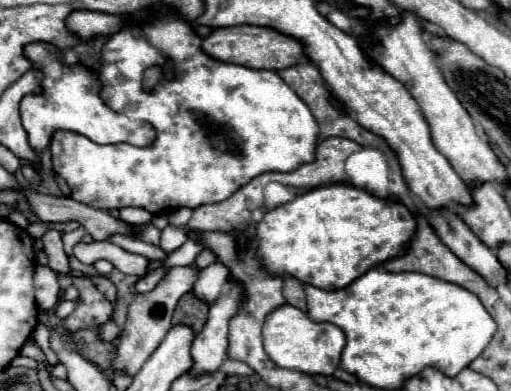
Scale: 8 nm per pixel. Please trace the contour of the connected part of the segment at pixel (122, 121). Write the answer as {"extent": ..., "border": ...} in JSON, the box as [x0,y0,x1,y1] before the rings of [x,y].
{"extent":[19,41,155,153],"border":[[[33,41],[23,47],[23,55],[43,73],[41,93],[25,95],[19,103],[21,123],[27,133],[27,141],[35,153],[41,153],[49,147],[55,131],[73,131],[85,135],[99,145],[129,143],[135,147],[147,147],[155,141],[155,129],[151,125],[131,125],[131,119],[125,113],[117,113],[101,99],[101,79],[97,73],[89,71],[83,63],[67,65],[61,61],[61,51],[45,41]]]}

